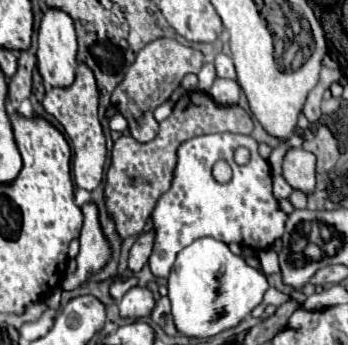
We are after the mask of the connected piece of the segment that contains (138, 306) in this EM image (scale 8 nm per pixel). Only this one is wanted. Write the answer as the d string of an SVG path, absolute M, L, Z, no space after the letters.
M131 287L119 301L121 317L129 317L129 319L147 317L153 307L155 307L153 293L147 287Z

